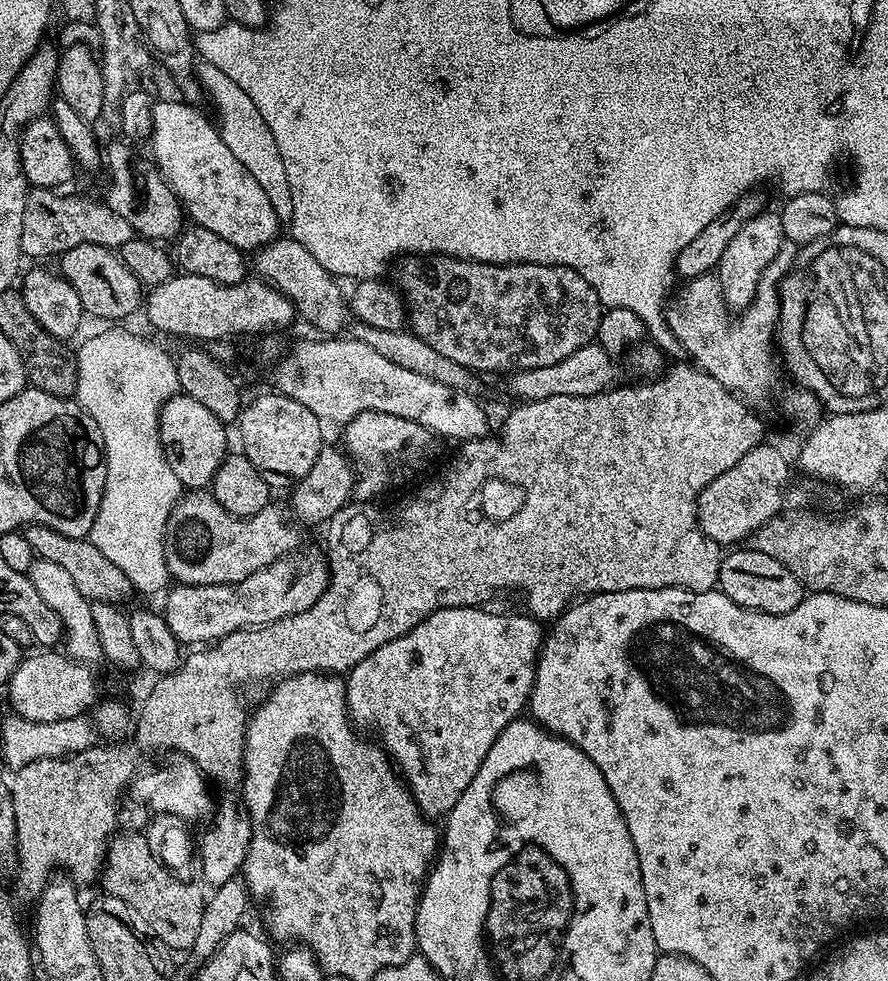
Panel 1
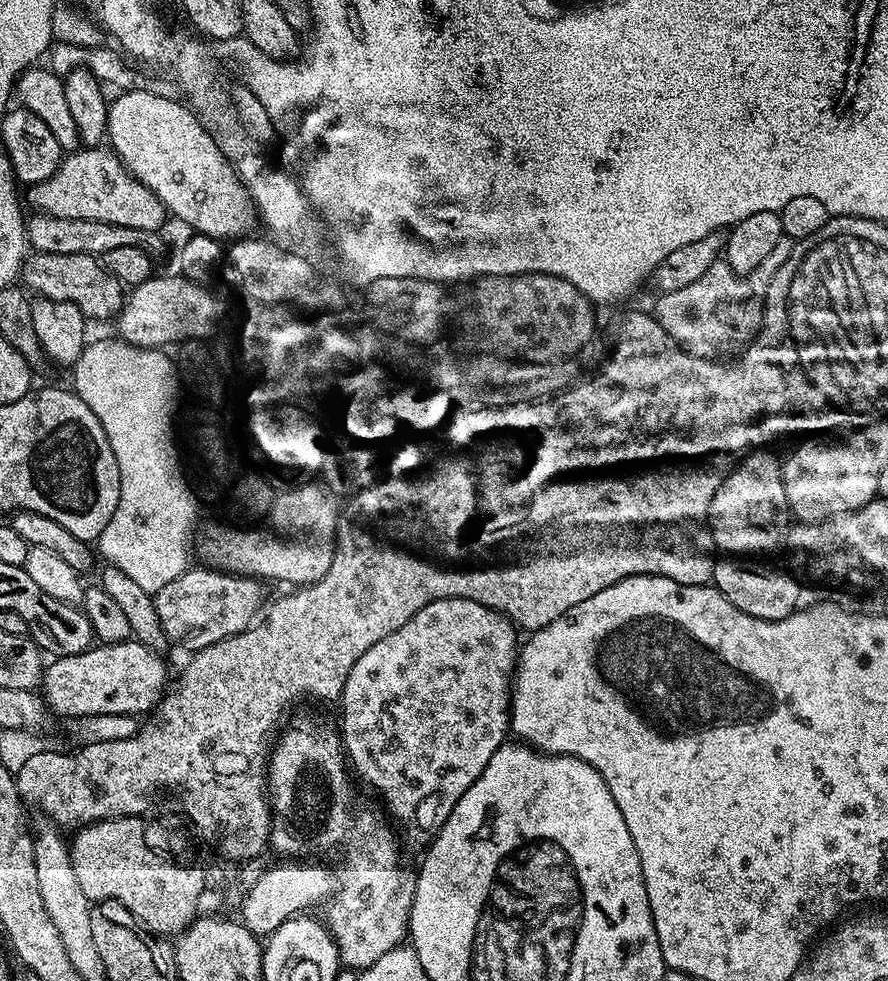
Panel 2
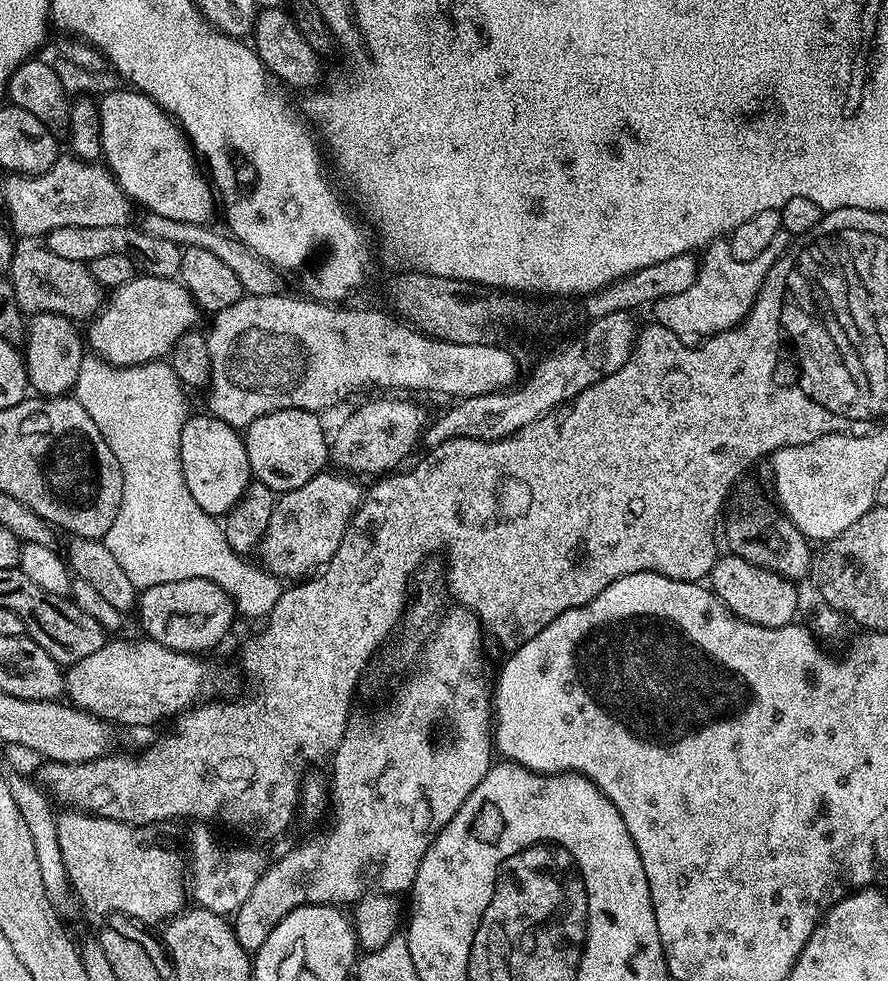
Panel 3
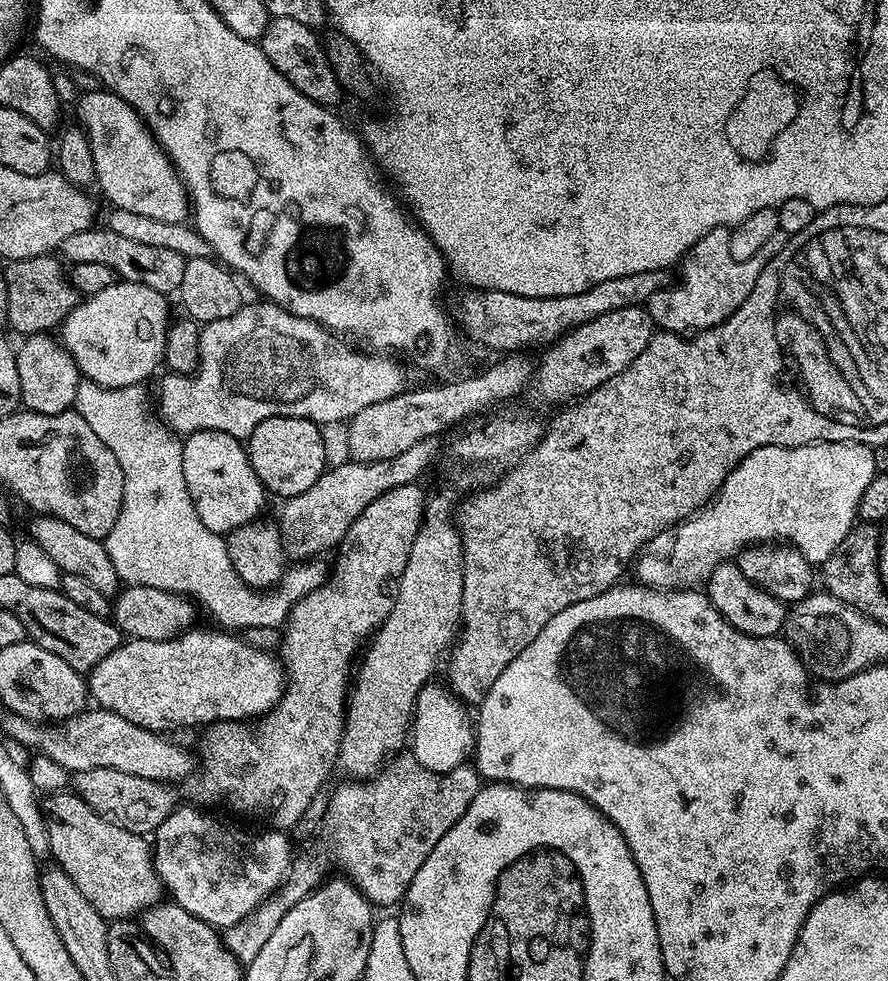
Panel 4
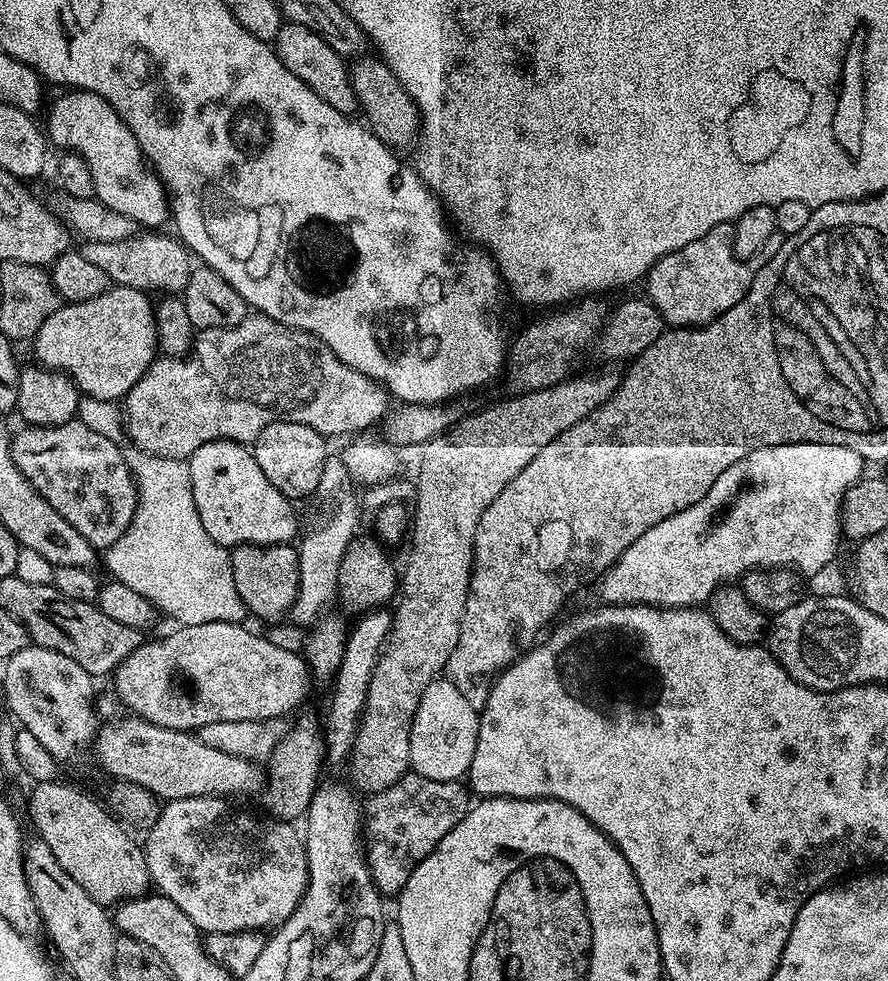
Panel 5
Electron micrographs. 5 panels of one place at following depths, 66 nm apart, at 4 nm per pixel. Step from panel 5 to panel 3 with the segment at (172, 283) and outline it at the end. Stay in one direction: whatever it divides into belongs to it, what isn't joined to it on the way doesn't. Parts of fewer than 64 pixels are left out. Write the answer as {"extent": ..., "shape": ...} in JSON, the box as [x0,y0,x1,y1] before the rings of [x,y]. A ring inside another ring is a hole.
{"extent":[46,226,180,280],"shape":[[[109,226],[103,228],[64,227],[46,236],[46,246],[60,258],[88,263],[107,254],[126,254],[141,273],[171,280],[180,274],[180,245],[146,235],[137,227]]]}

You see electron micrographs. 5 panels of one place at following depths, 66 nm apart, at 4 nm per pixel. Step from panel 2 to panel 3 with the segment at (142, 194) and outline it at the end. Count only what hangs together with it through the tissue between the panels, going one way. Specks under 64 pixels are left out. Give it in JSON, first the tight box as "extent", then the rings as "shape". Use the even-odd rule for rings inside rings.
{"extent":[4,154,134,237],"shape":[[[71,154],[59,155],[50,170],[37,176],[12,174],[4,184],[6,223],[17,237],[47,236],[64,227],[127,227],[134,206],[118,186],[107,165],[85,161]]]}

